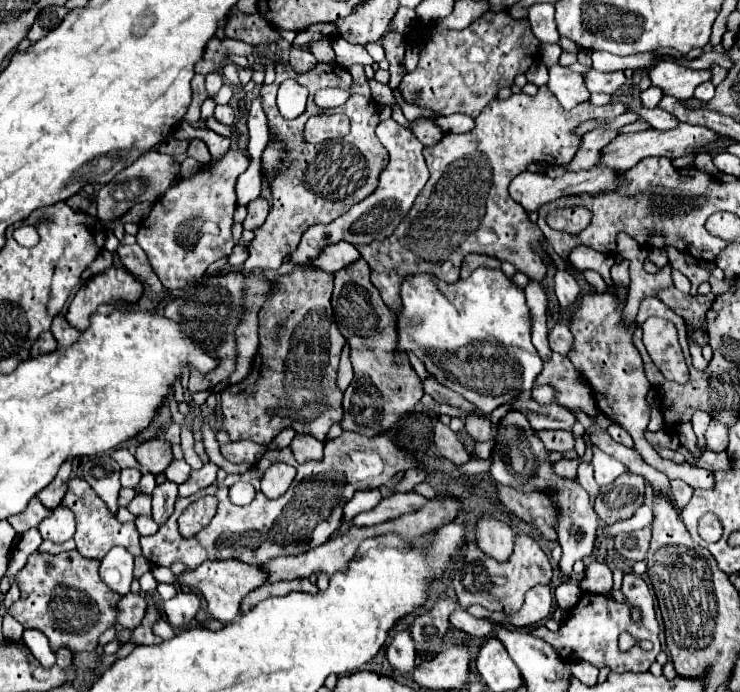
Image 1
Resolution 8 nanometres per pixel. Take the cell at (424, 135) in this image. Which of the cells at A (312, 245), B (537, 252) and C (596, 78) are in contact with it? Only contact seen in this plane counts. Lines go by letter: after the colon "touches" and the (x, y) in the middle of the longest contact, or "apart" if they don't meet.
A: touches (418, 138)
B: touches (435, 143)
C: apart

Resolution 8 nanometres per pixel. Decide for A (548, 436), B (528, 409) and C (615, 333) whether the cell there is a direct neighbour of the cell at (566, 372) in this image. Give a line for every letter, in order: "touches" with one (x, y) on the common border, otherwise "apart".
A: apart
B: touches (564, 406)
C: touches (584, 381)

